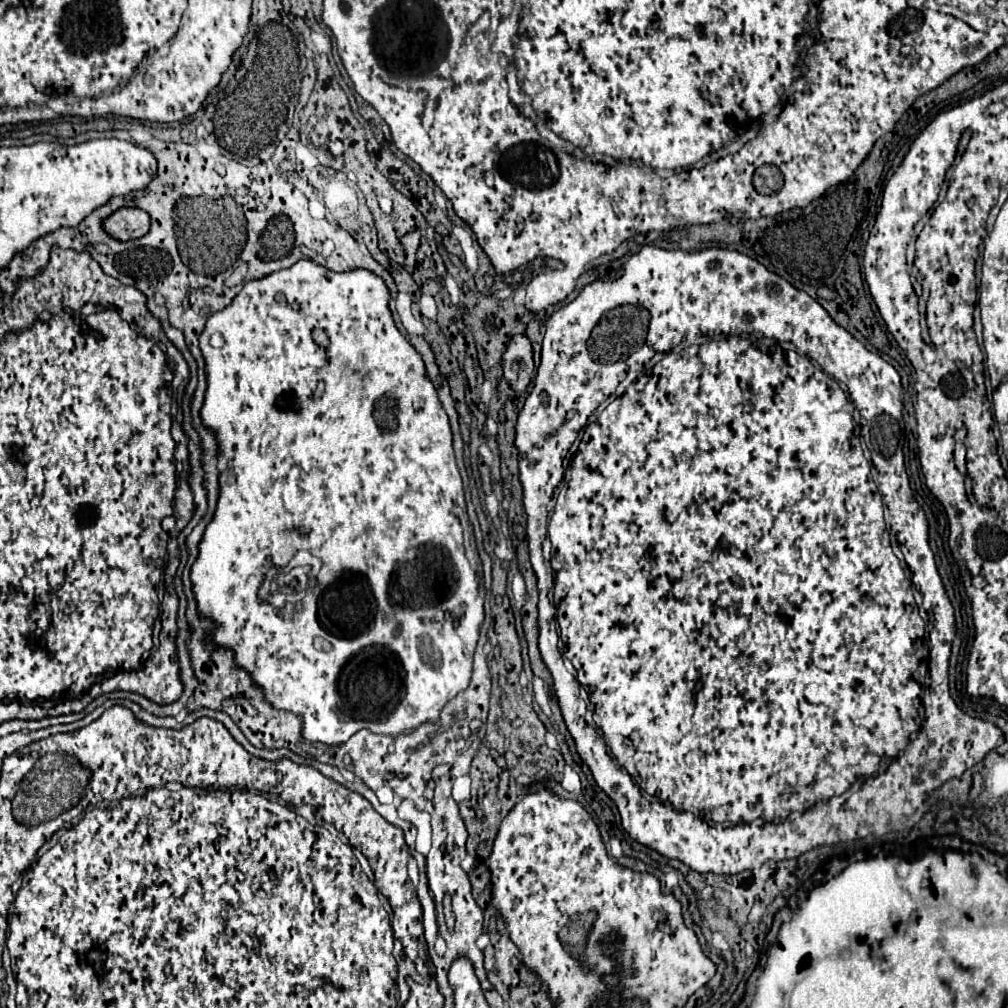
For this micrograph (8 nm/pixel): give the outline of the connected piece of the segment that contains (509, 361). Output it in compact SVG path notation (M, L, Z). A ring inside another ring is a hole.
M513 335L503 353L505 379L513 391L521 393L533 377L533 347L527 335Z

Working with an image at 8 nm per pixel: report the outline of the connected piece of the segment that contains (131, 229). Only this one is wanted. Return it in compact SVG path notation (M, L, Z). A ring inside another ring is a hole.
M123 207L123 209L115 211L107 221L103 221L103 229L119 241L139 239L139 237L149 233L151 217L141 209Z

